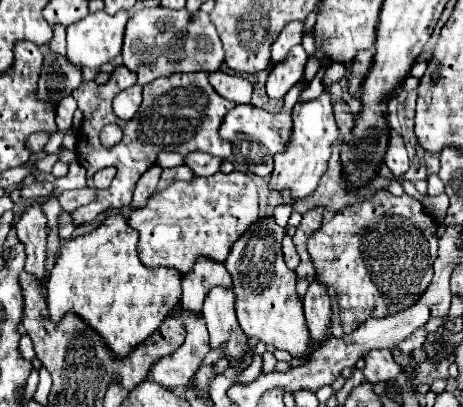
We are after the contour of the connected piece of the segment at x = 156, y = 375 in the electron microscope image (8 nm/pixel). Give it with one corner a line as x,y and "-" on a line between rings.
183,308
181,311
173,309
172,315
185,324
187,336
177,352
163,356
161,360
157,360
157,364
153,364
153,368
149,370
149,378
157,380
157,384
169,390
183,390
193,380
193,374
201,366
205,354
211,350
209,332
205,328
205,320
195,312

